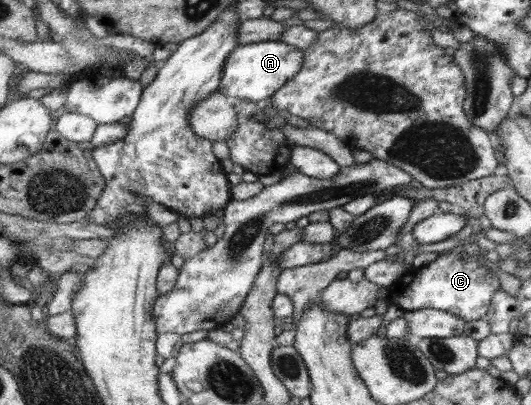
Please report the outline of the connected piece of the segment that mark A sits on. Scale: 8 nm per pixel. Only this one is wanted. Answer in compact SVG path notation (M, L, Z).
M281 41L258 42L238 46L225 64L225 72L218 92L226 97L258 103L278 92L288 80L292 80L302 68L304 51Z

